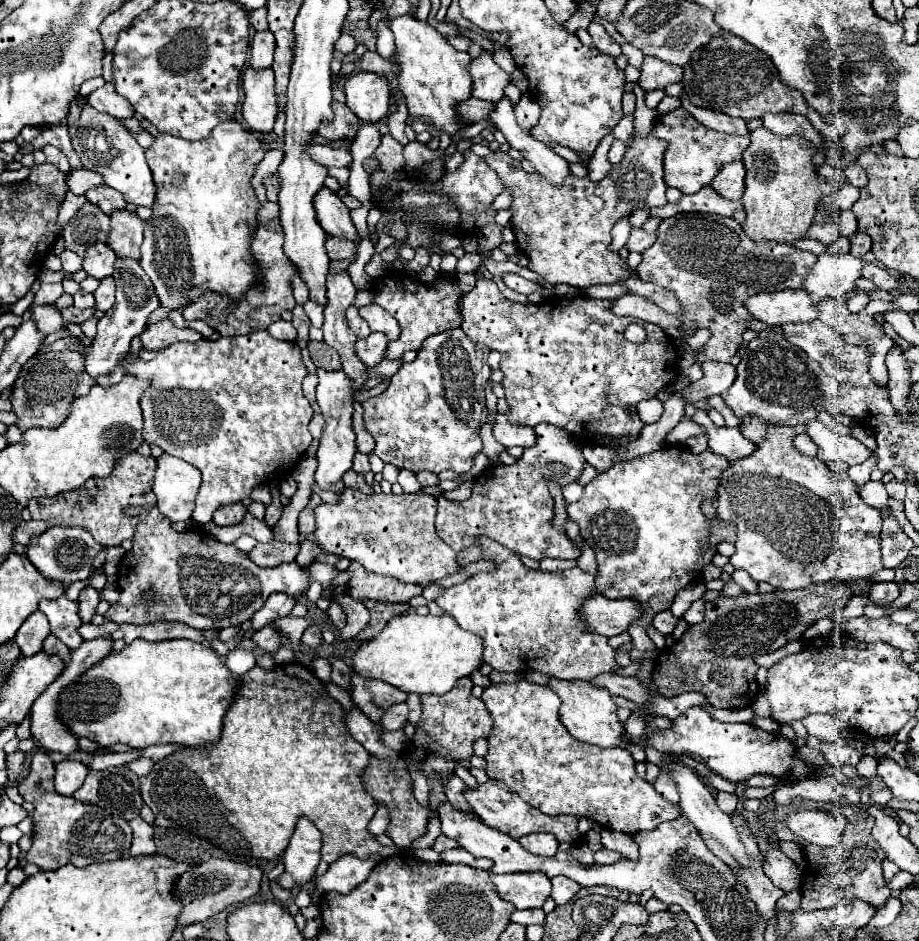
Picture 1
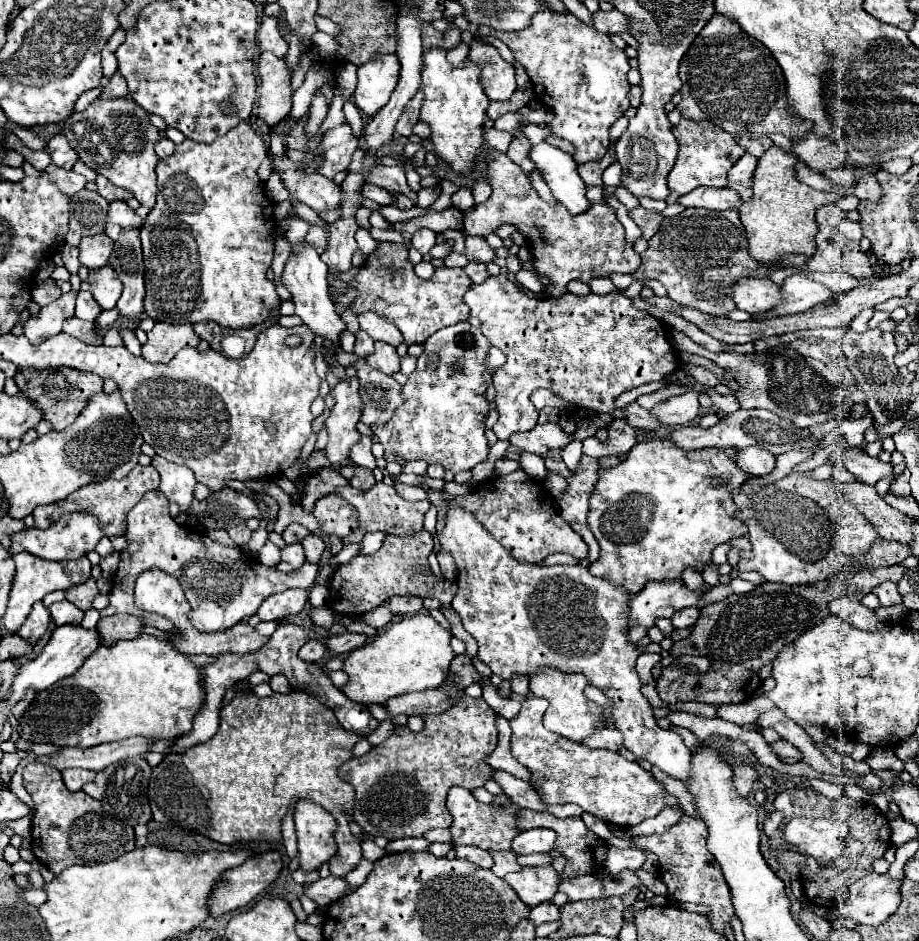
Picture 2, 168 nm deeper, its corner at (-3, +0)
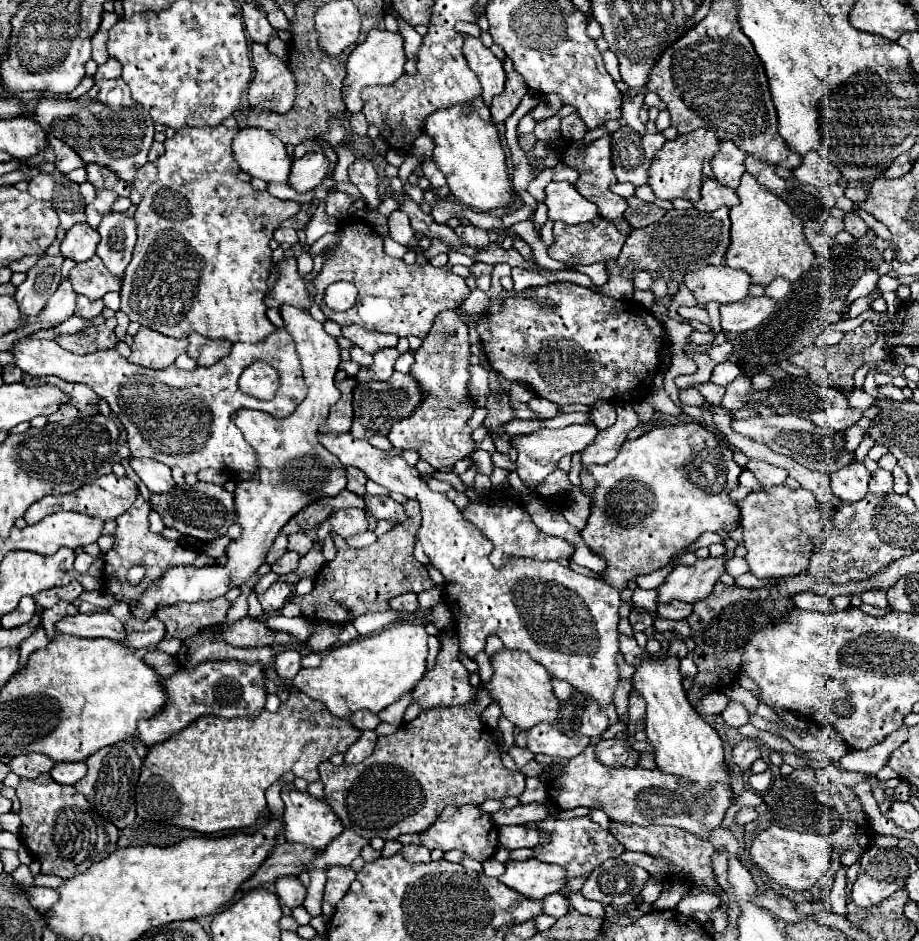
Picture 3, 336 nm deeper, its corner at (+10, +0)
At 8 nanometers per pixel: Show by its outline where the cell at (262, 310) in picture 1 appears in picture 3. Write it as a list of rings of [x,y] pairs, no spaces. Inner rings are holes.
[[[192,334],[188,336],[188,356],[196,358],[198,365],[211,366],[222,357],[230,353],[232,343],[228,340],[211,340],[202,335]]]

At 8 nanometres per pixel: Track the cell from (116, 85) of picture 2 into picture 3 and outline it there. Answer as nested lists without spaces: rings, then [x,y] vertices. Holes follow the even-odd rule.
[[[110,58],[106,64],[98,66],[98,72],[96,72],[96,76],[94,76],[94,82],[106,80],[106,78],[118,78],[118,76],[120,76],[120,70],[122,70],[122,68],[120,68],[118,60]]]

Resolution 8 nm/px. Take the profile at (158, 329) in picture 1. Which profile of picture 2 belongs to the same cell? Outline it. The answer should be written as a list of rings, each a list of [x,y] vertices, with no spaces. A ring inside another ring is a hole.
[[[157,322],[151,332],[147,332],[147,344],[143,346],[143,358],[149,362],[167,364],[181,348],[197,348],[199,336],[189,324],[163,324]]]

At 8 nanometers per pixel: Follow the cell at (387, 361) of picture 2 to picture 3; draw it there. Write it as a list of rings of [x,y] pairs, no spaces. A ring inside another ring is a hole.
[[[380,348],[378,352],[374,352],[374,362],[372,366],[364,366],[360,368],[358,376],[360,380],[388,380],[394,372],[394,362],[398,358],[398,350],[396,348]]]

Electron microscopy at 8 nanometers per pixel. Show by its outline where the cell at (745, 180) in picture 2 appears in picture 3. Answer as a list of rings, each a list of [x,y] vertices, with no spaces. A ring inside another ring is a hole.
[[[724,142],[718,156],[712,158],[712,172],[716,180],[728,188],[736,188],[740,184],[740,176],[744,174],[744,158],[746,154],[732,142]]]

